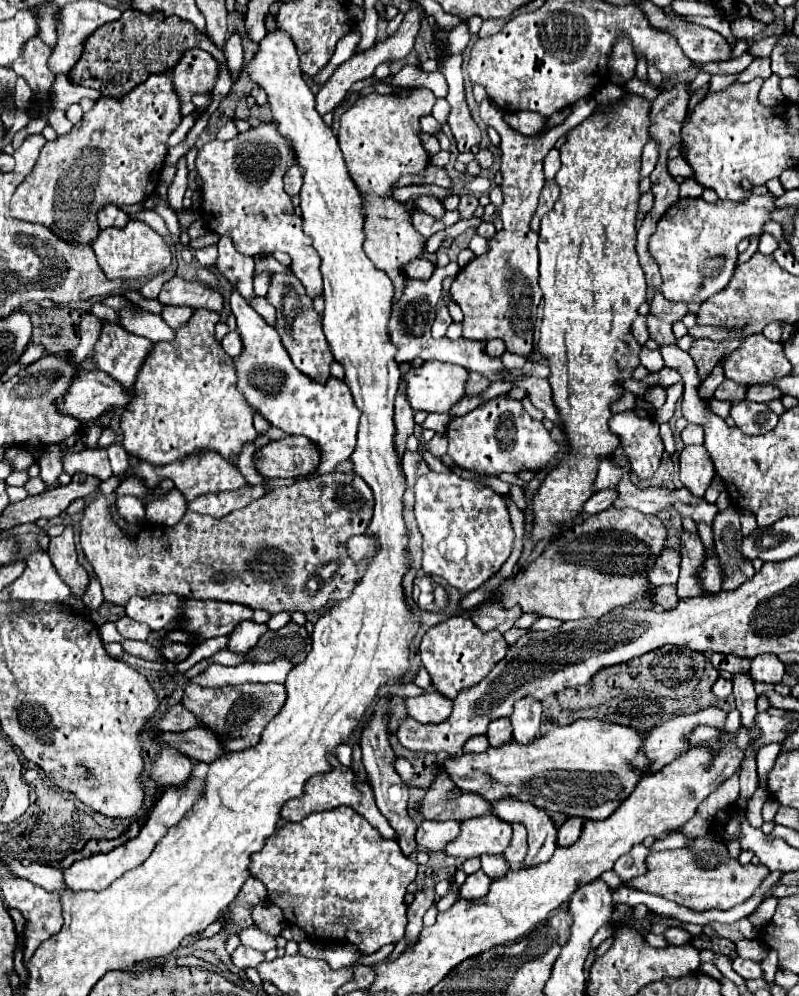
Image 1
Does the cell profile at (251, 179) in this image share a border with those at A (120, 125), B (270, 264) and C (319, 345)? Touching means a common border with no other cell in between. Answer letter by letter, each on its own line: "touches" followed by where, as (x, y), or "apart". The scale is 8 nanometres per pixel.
A: apart
B: touches (262, 254)
C: touches (303, 285)

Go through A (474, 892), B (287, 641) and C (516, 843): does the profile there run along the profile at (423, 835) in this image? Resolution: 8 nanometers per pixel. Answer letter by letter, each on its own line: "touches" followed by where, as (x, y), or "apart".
A: apart
B: apart
C: apart

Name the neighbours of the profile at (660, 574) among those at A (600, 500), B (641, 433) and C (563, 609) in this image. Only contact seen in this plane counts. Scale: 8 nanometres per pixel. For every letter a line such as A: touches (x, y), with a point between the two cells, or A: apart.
A: apart
B: apart
C: touches (650, 567)

